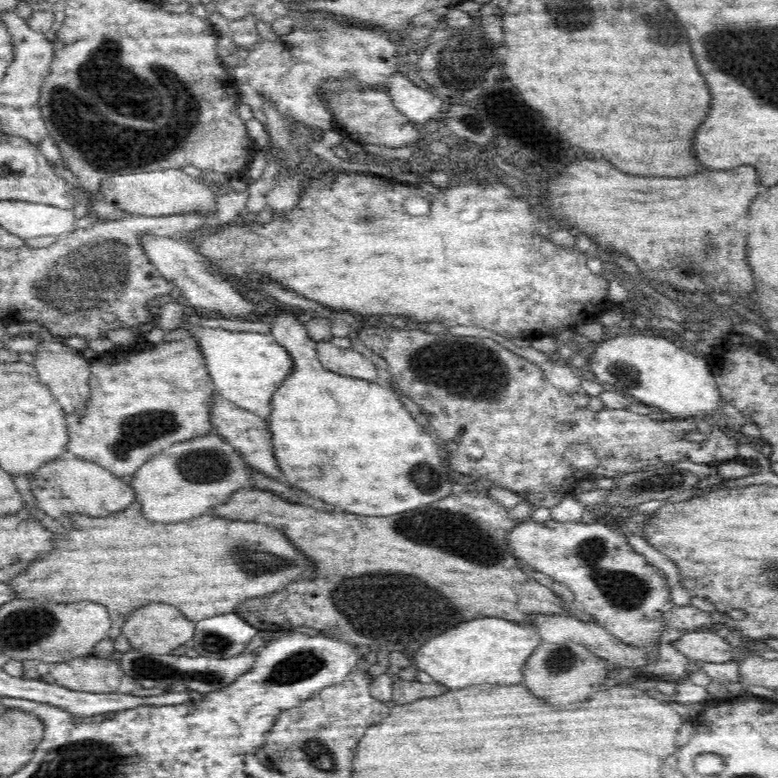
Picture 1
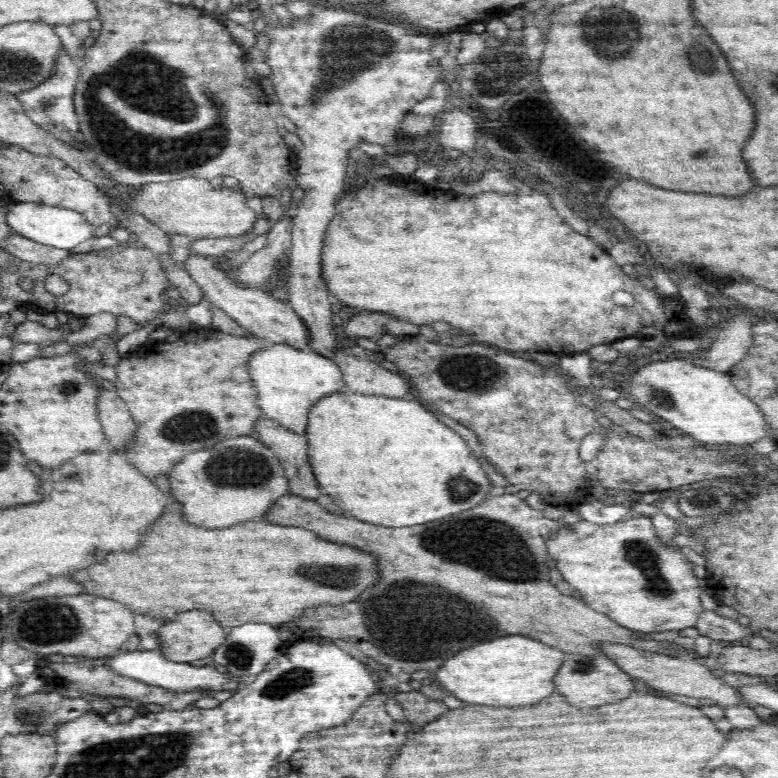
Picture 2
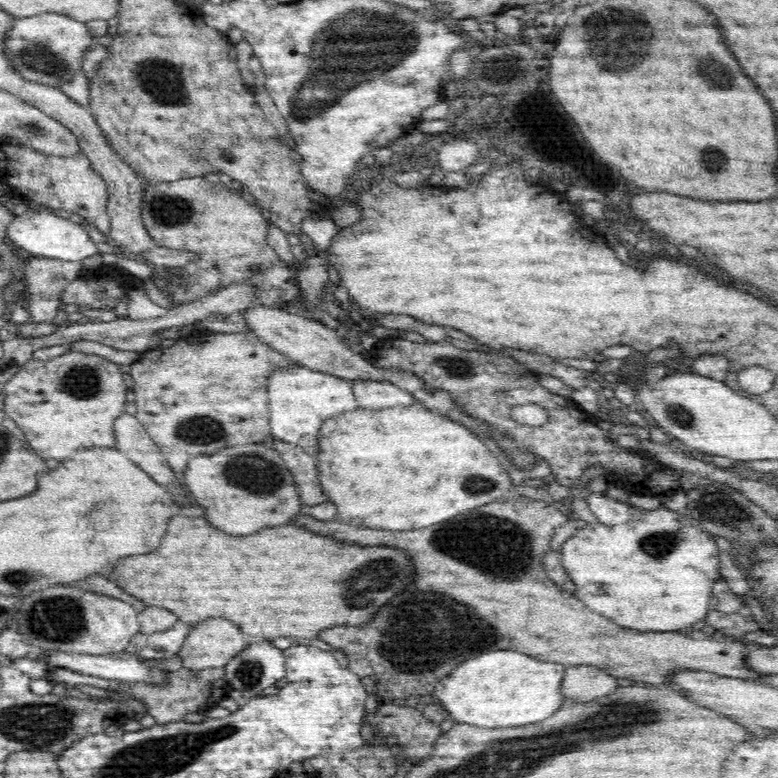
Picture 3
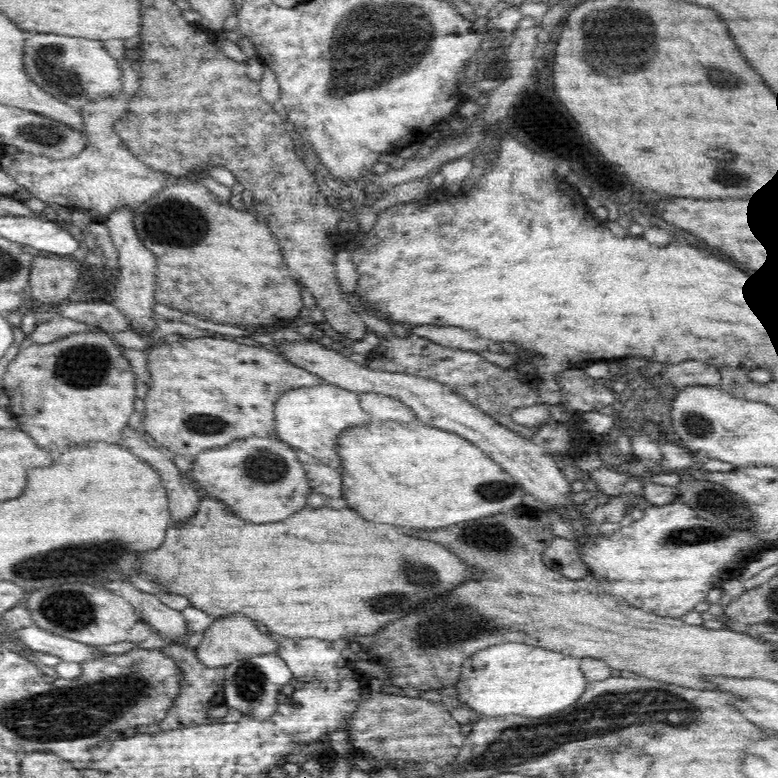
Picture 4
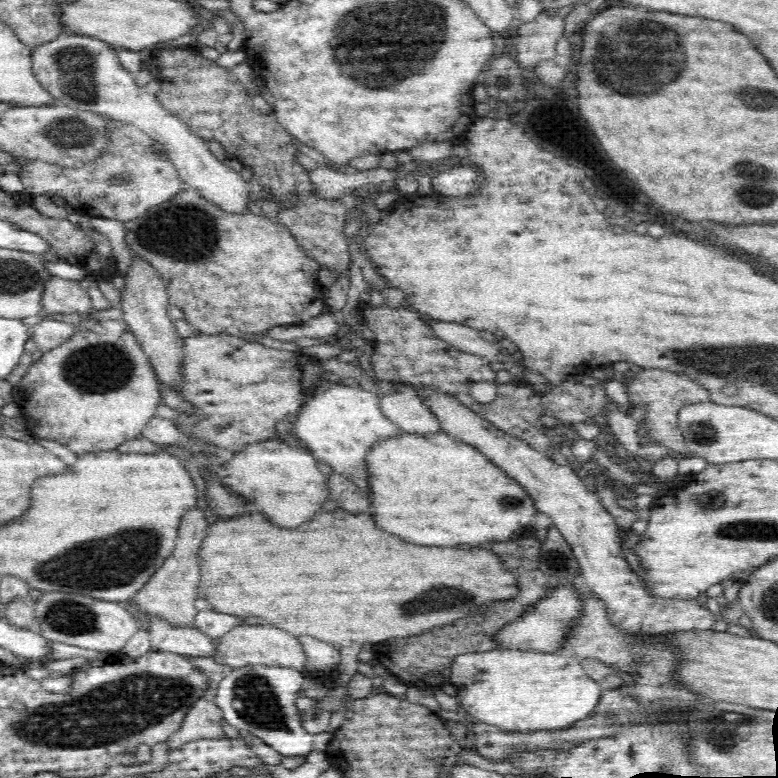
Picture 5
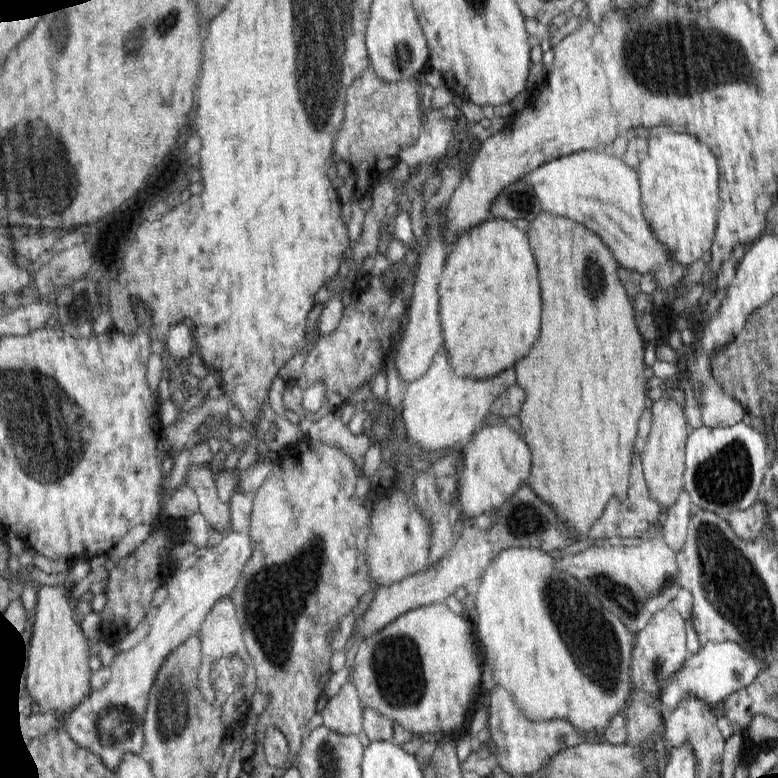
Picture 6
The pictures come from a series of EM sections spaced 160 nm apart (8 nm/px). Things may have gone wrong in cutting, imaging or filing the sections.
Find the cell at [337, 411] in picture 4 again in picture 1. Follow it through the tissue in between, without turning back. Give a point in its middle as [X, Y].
[247, 368]

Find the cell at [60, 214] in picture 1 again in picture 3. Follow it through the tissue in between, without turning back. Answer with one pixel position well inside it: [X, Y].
[37, 233]

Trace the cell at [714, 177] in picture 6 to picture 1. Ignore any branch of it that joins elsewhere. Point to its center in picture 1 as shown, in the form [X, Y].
[493, 651]

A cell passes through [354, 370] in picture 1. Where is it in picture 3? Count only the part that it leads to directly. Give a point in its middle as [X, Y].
[376, 395]

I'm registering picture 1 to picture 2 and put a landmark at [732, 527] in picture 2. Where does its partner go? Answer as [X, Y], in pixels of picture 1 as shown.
[712, 513]

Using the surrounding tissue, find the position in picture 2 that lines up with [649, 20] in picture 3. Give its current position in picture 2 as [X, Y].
[651, 21]

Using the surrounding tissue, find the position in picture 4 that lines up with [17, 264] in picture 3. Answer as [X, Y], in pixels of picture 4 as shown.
[11, 252]

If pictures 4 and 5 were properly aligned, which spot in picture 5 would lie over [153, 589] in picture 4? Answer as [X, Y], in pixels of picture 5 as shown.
[154, 595]

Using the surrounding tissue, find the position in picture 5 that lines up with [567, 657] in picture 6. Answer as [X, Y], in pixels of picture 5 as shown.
[100, 531]

